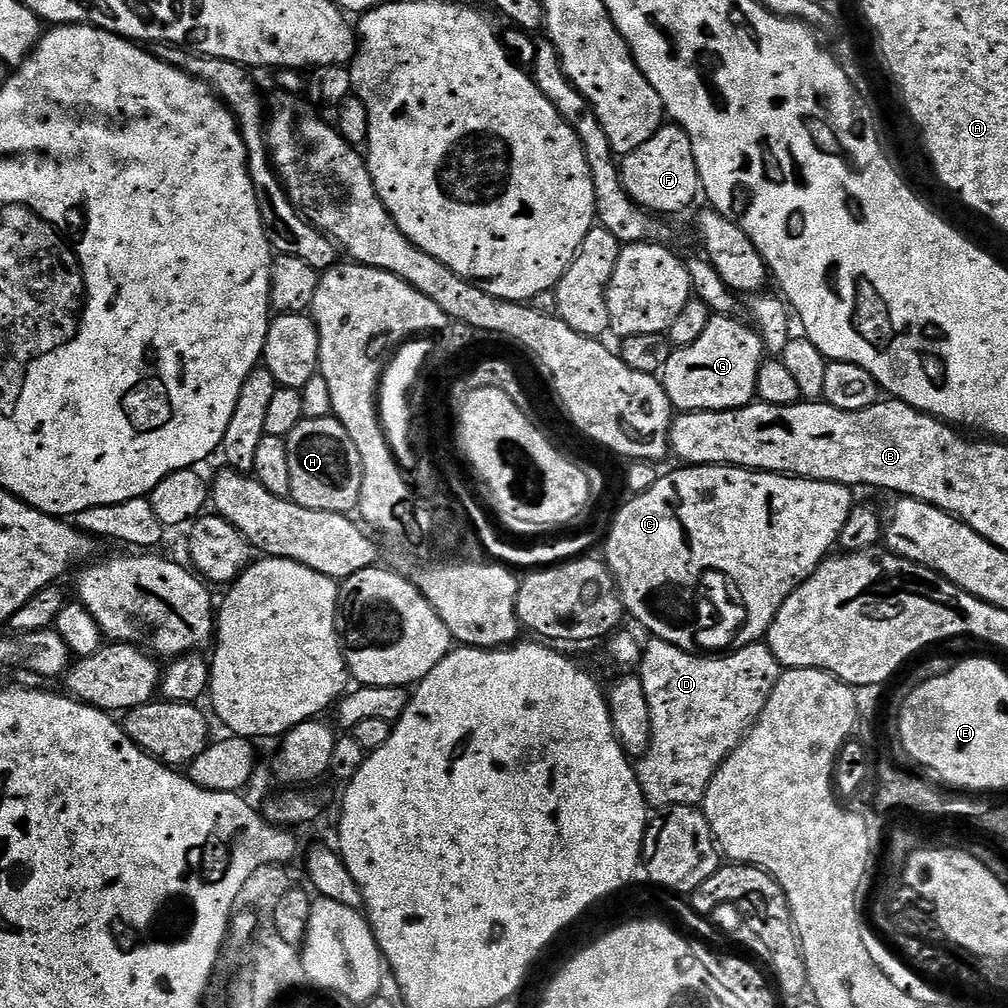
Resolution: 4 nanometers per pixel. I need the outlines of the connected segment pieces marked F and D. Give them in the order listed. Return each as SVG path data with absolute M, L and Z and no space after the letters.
M665 122L660 125L660 129L656 131L654 135L651 136L646 142L642 142L642 146L638 146L638 150L634 150L629 156L623 157L619 161L620 165L620 182L624 185L626 194L635 202L639 204L641 208L653 213L653 214L663 214L665 217L672 218L675 212L684 212L692 203L696 200L696 195L699 197L701 195L702 189L700 186L700 175L698 174L698 162L694 162L694 146L690 146L690 138L686 134L686 130L682 130L676 124L671 122Z
M652 638L649 641L649 644L645 643L643 645L640 654L638 675L642 682L642 690L646 694L646 706L650 710L650 730L652 731L652 737L650 738L650 746L646 750L646 754L639 757L638 763L635 765L636 777L640 783L640 789L645 800L648 801L653 809L663 810L665 808L673 808L674 806L682 806L683 804L696 806L703 801L706 790L714 778L714 774L728 761L729 756L739 748L740 743L745 740L749 732L751 732L752 727L758 722L758 718L762 714L762 710L766 706L766 702L778 682L782 669L778 658L774 658L774 654L768 648L767 643L764 642L746 646L746 650L738 650L738 654L702 658L701 656L690 654L686 650L682 650L665 640Z

